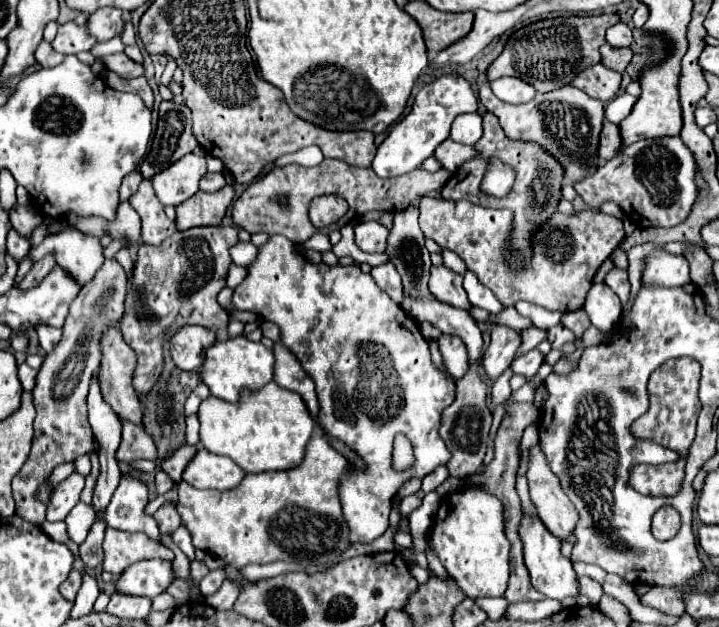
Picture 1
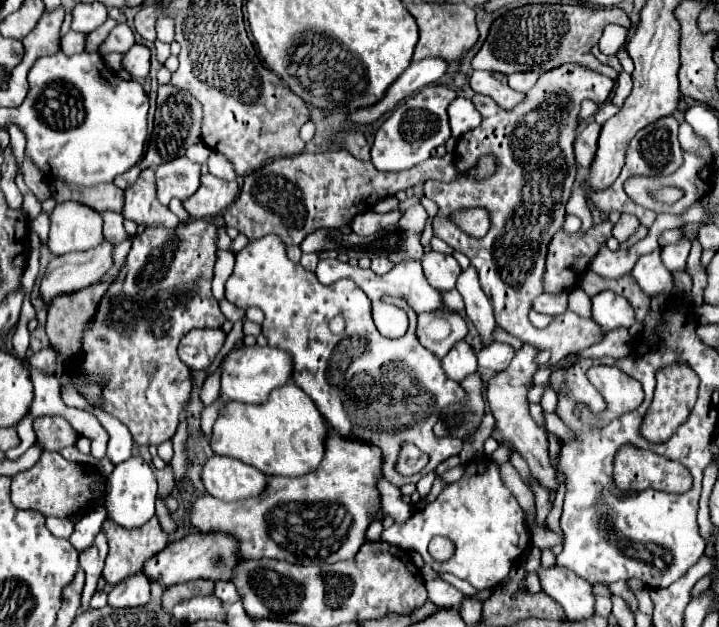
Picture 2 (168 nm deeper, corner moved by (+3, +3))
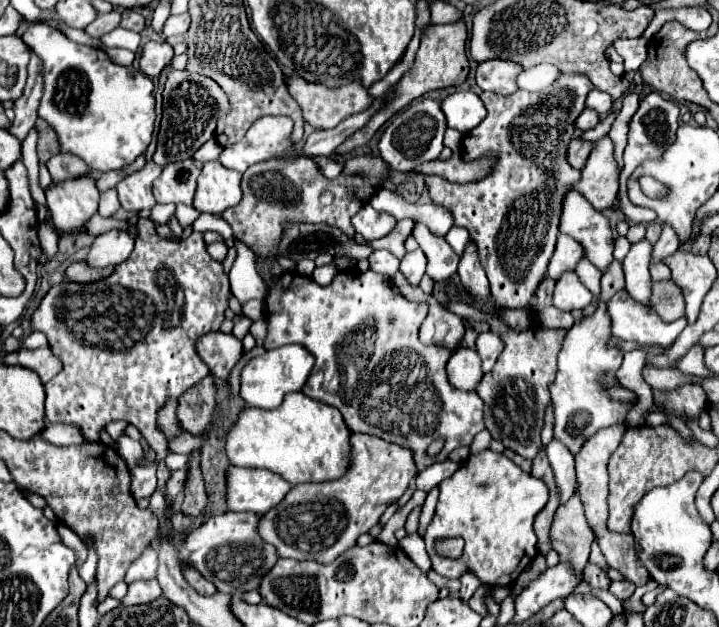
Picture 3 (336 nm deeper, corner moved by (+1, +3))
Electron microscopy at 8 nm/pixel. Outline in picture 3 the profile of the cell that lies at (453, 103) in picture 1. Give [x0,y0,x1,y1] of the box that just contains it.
[379,98,445,174]

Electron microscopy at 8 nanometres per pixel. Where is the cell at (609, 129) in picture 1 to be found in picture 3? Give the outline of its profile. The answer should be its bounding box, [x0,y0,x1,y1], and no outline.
[567,138,593,170]

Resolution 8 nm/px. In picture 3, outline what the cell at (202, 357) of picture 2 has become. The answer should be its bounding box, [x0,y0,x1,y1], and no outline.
[197,330,243,380]

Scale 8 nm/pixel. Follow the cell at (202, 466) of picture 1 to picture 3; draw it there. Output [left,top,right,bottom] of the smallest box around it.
[229,468,293,516]

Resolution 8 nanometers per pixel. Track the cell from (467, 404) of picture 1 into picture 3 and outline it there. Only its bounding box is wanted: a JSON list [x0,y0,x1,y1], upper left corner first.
[457,242,489,302]

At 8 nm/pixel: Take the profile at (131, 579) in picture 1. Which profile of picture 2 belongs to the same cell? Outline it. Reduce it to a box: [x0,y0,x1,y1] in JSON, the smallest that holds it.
[143,532,239,588]

